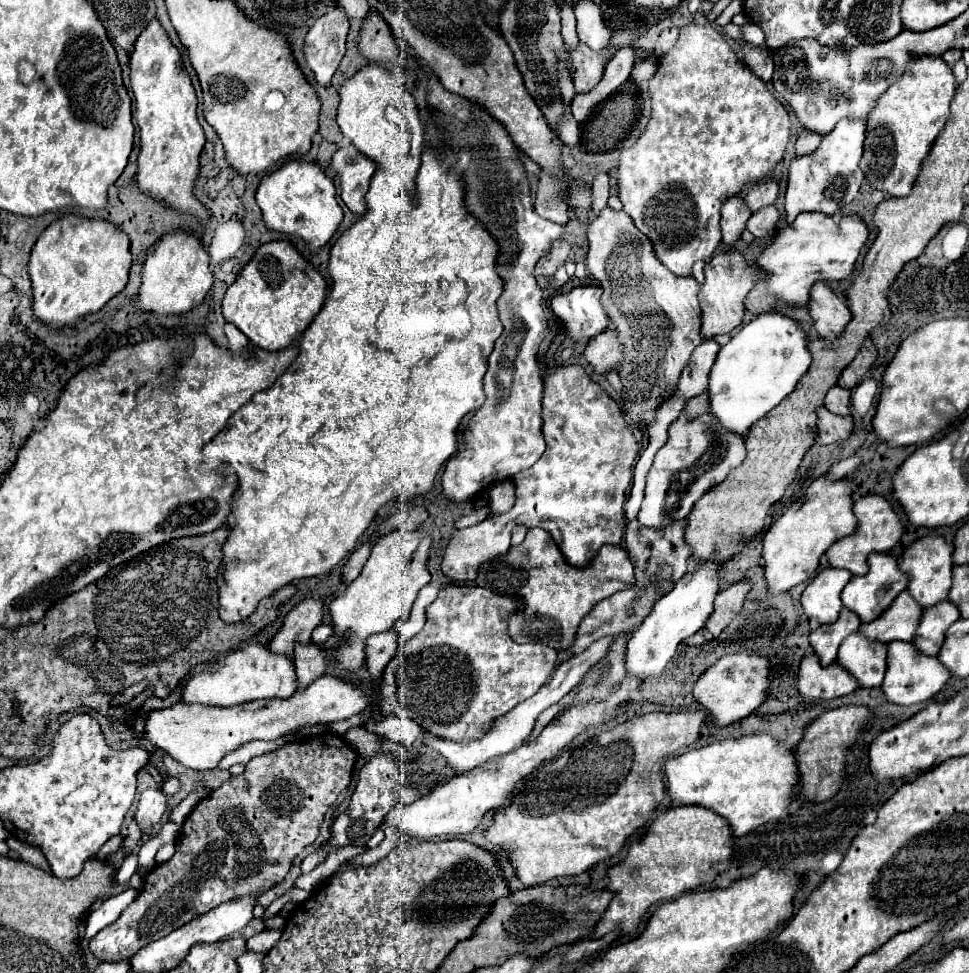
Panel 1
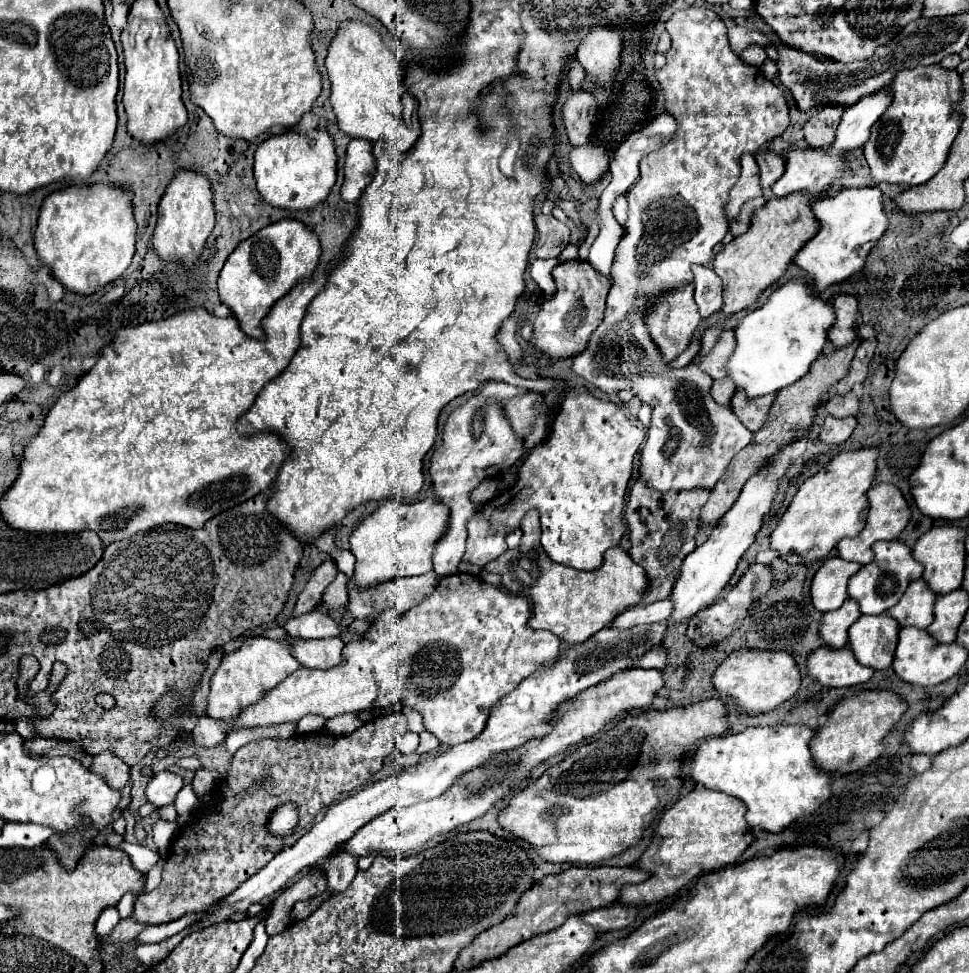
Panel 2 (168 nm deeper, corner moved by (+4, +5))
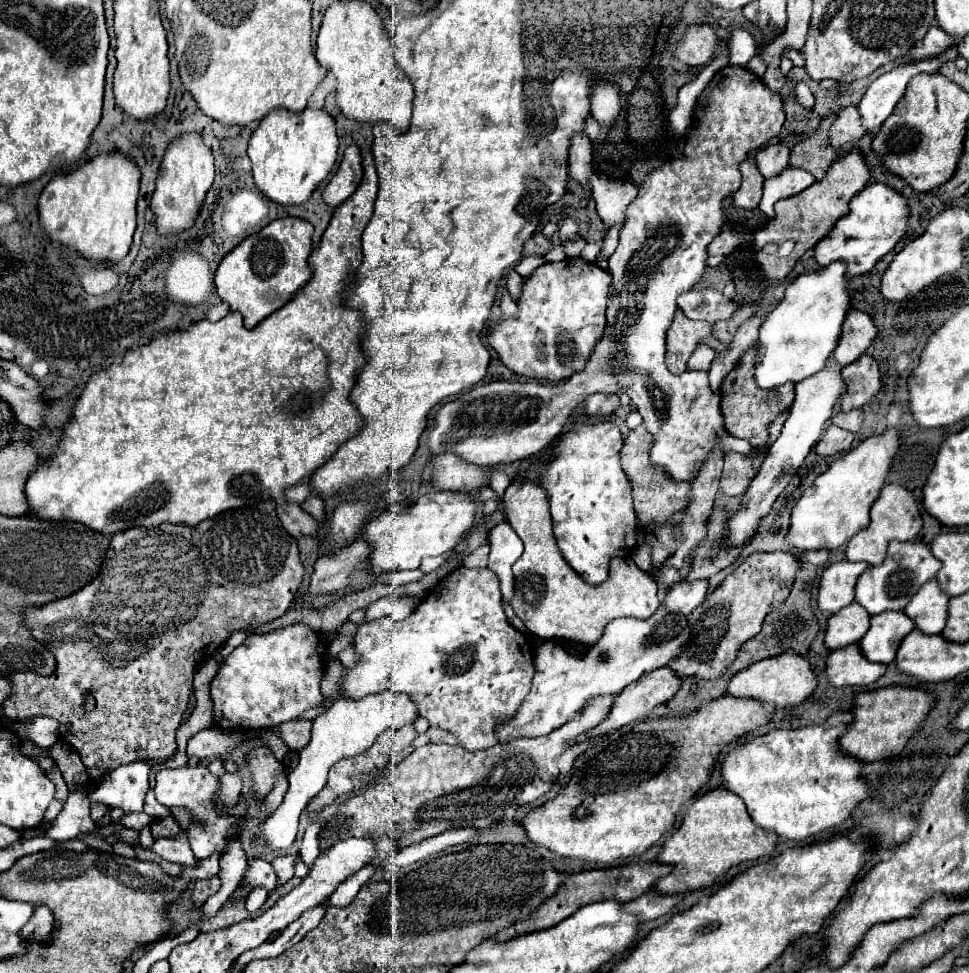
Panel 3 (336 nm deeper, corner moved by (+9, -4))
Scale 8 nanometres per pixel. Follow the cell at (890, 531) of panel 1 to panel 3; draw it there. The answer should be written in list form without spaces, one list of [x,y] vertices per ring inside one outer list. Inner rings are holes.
[[[887,484],[881,490],[879,500],[875,500],[871,506],[871,524],[849,540],[845,556],[849,562],[867,562],[869,566],[877,566],[885,558],[887,542],[891,542],[891,540],[899,540],[899,542],[913,540],[917,536],[917,532],[921,530],[921,526],[923,526],[923,522],[921,522],[919,508],[917,508],[913,494],[899,484]]]

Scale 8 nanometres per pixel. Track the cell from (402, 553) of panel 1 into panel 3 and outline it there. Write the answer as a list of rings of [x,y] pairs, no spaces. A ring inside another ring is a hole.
[[[429,492],[405,512],[385,512],[365,526],[369,546],[367,564],[373,572],[401,572],[421,568],[423,558],[441,556],[457,546],[461,536],[475,524],[477,504],[465,492]]]

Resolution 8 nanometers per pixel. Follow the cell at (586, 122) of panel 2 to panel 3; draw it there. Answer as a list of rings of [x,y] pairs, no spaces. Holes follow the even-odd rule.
[[[577,132],[577,136],[571,136],[569,174],[579,184],[587,184],[591,176],[591,154],[593,154],[593,144],[585,132]]]

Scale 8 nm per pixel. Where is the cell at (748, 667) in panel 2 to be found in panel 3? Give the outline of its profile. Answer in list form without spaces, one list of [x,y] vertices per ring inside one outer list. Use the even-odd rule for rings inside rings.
[[[781,654],[781,656],[759,660],[755,664],[747,666],[745,670],[739,670],[727,682],[727,692],[731,696],[739,696],[739,698],[761,700],[761,702],[773,704],[775,708],[789,708],[789,706],[799,706],[805,698],[809,698],[811,692],[815,690],[815,686],[817,686],[817,680],[813,676],[811,664],[803,656]]]

